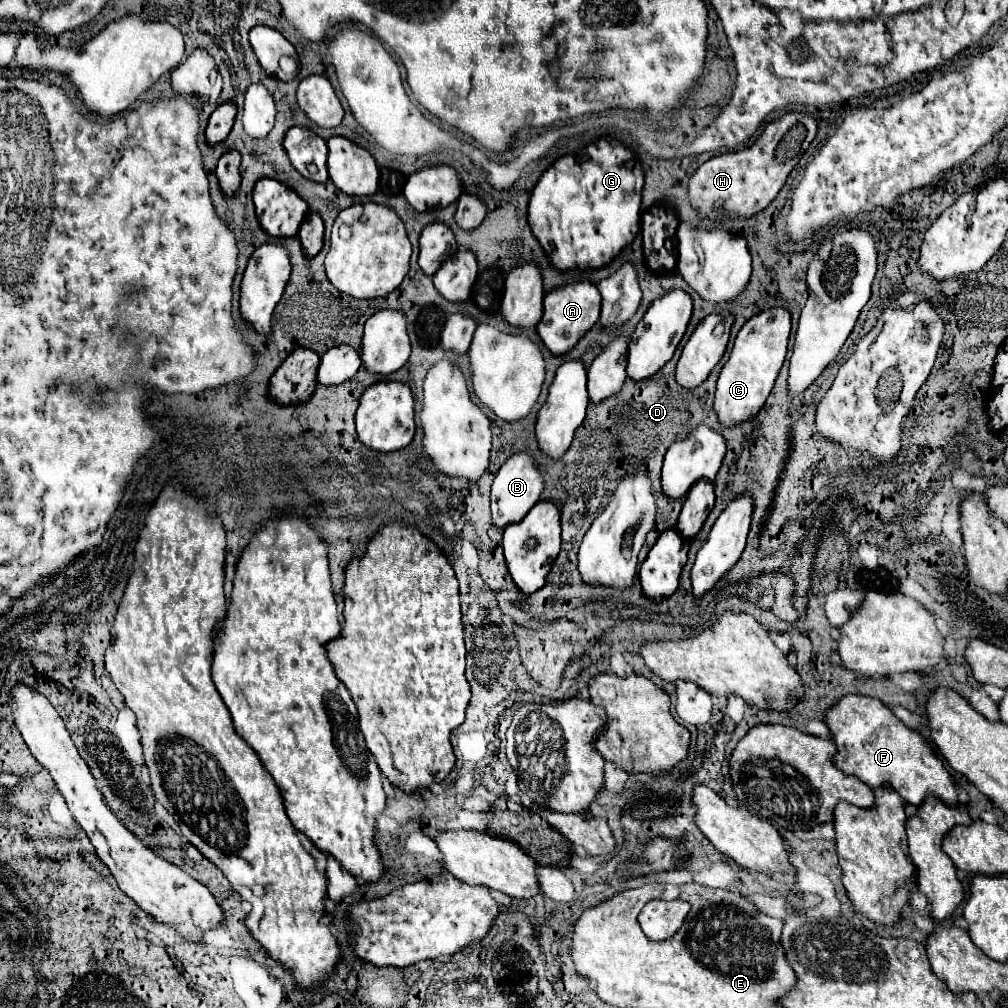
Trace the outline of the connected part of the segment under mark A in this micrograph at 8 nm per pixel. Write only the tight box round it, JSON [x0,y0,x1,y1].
[537,281,601,355]

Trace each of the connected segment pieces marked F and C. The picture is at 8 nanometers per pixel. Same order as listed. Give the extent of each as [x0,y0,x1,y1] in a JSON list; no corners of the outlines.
[[825,695,961,807],[715,307,791,427]]

